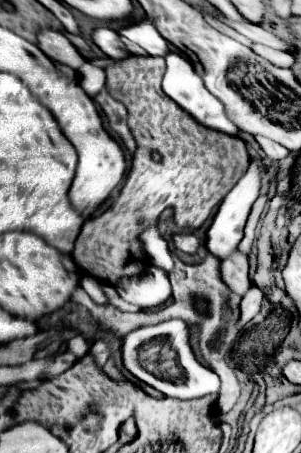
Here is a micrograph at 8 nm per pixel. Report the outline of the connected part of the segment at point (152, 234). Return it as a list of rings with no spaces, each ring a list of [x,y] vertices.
[[[147,228],[140,234],[140,240],[151,264],[170,272],[172,270],[170,249],[168,249],[168,242],[161,236],[158,228]]]

